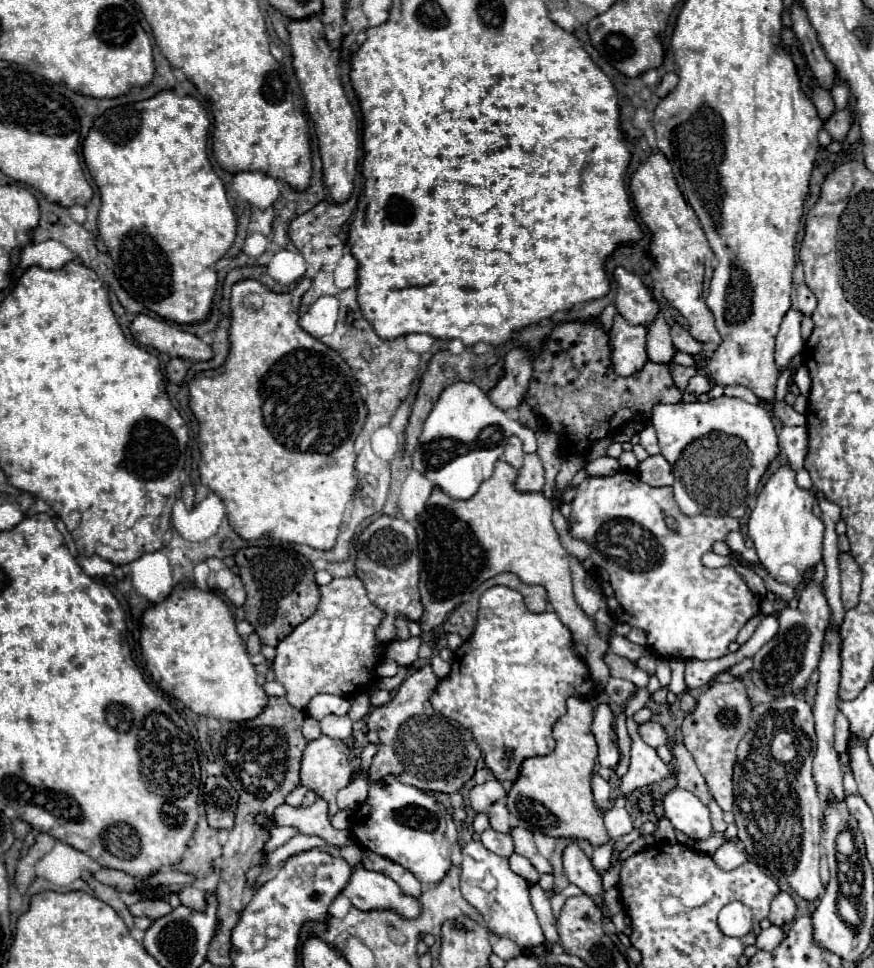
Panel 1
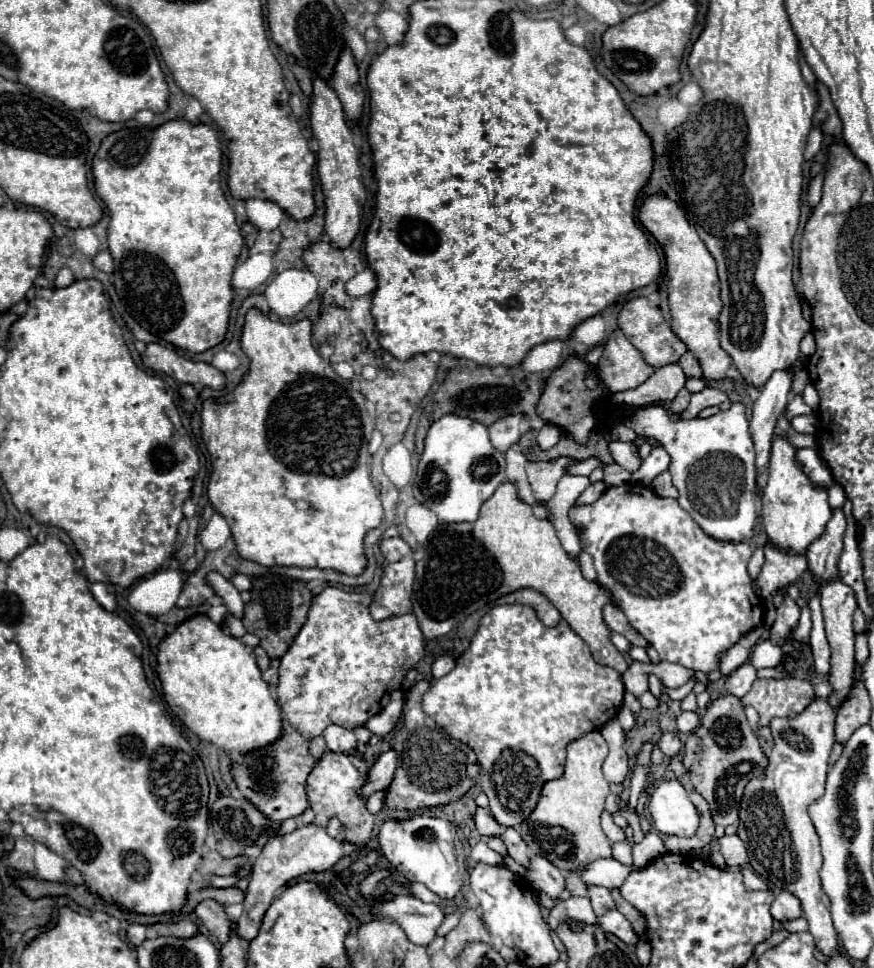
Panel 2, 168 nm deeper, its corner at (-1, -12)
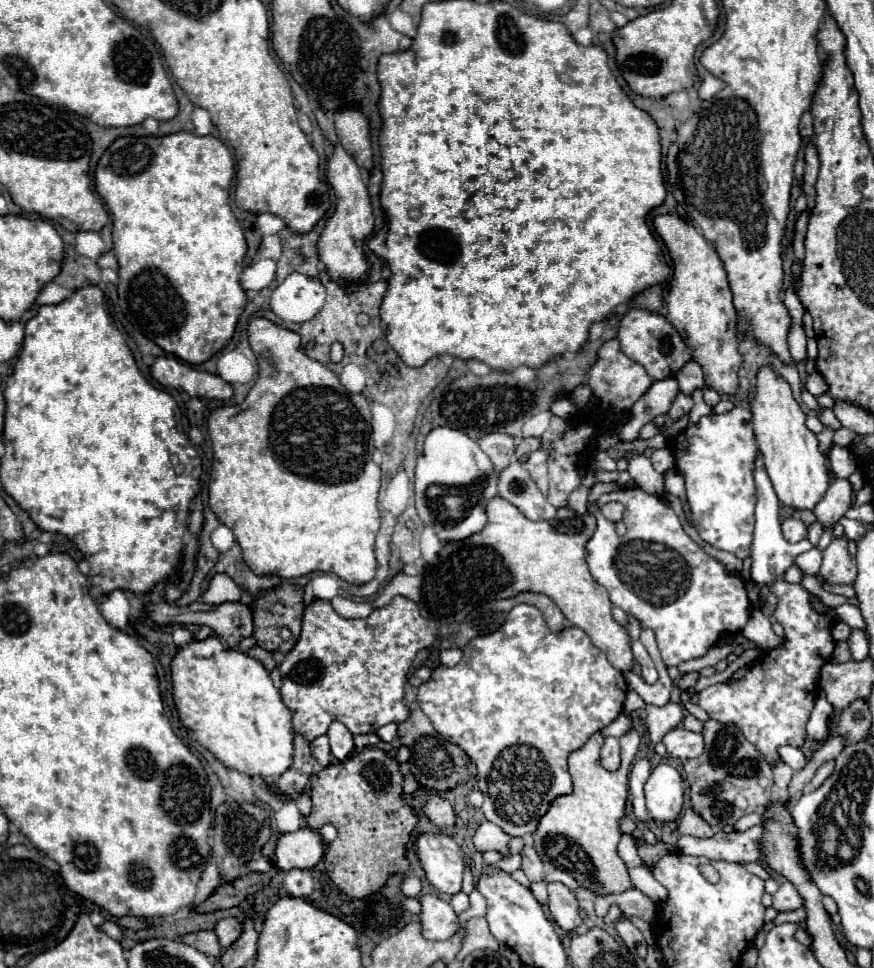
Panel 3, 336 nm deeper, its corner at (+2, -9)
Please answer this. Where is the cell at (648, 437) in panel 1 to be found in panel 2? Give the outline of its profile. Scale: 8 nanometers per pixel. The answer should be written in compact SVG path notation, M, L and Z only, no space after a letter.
M655 447L651 451L651 455L641 463L639 471L635 471L631 475L631 481L641 483L641 485L649 485L659 473L663 473L669 467L669 463L671 463L669 453L663 447Z

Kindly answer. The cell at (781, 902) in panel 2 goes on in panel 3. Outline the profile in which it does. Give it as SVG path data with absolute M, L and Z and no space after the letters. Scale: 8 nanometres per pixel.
M784 882L778 892L774 894L774 902L772 902L772 908L776 912L794 912L798 908L802 908L804 900L802 896L798 894L798 890L794 888L792 882Z

